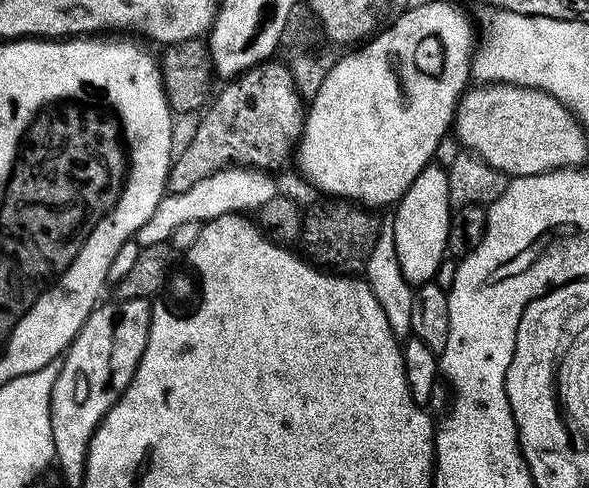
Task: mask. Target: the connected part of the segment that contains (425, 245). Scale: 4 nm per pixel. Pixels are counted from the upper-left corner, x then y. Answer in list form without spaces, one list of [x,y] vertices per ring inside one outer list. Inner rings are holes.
[[[434,164],[426,166],[419,173],[417,180],[409,184],[409,188],[394,207],[393,236],[397,244],[397,260],[407,282],[422,284],[436,277],[435,273],[447,254],[452,209],[446,169]]]

